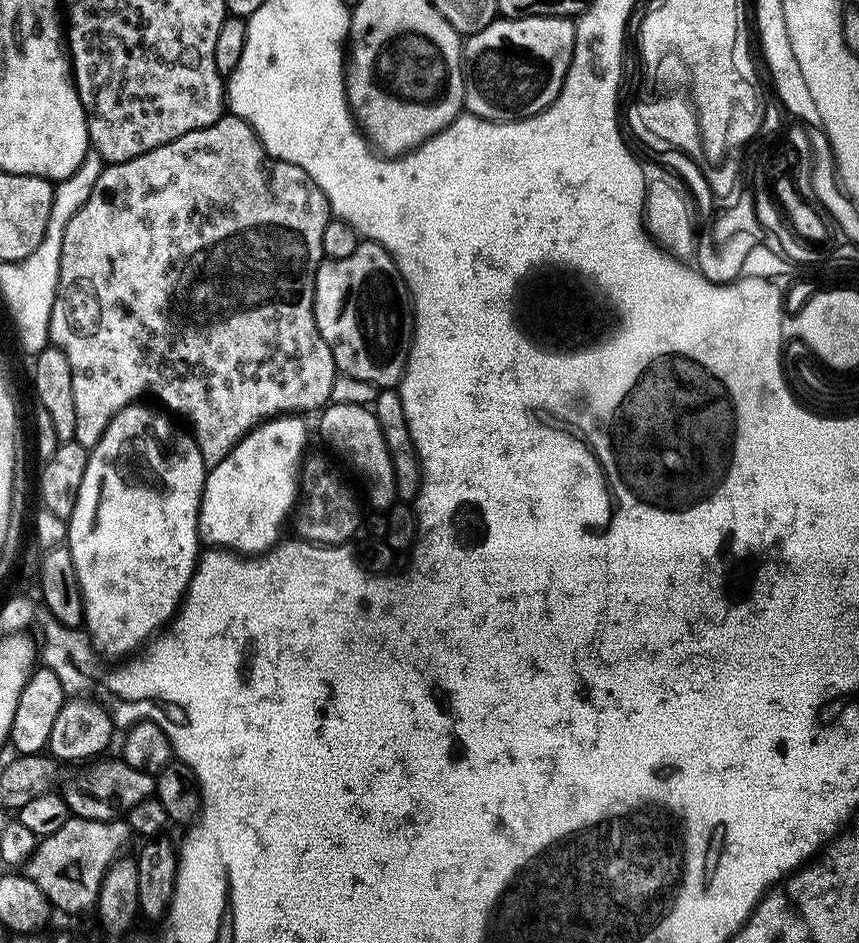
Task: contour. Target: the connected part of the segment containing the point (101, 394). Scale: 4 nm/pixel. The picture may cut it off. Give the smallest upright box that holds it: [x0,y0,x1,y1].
[48,114,338,469]

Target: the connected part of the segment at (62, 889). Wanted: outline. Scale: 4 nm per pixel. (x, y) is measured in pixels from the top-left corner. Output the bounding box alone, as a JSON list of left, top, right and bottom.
[22,814,130,912]

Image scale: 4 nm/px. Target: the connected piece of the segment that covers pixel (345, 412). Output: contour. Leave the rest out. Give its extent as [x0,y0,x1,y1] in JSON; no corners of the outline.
[319,403,397,510]

